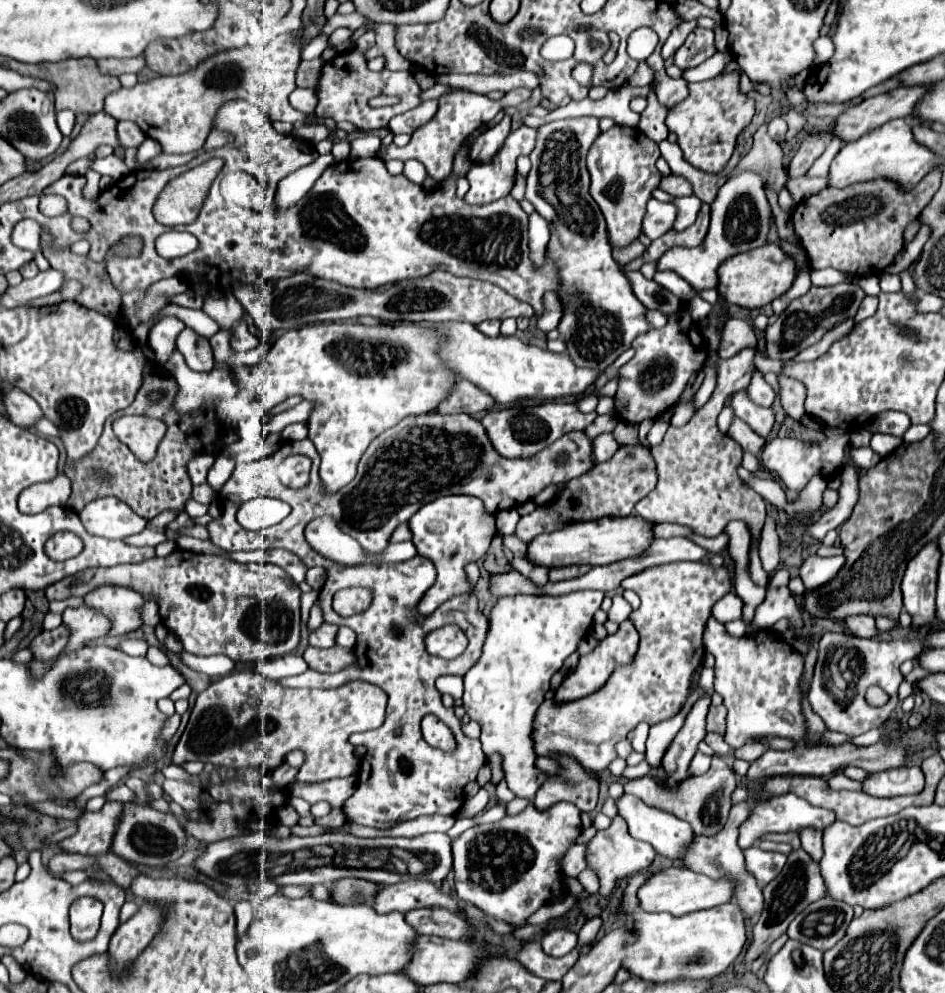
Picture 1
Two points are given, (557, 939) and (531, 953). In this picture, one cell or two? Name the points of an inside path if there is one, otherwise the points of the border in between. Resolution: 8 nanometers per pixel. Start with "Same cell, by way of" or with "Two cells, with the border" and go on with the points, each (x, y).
Two cells, with the border (539, 939), (543, 951), (547, 955), (550, 955), (552, 958), (564, 957), (565, 955), (571, 954), (571, 951), (576, 950), (578, 946)

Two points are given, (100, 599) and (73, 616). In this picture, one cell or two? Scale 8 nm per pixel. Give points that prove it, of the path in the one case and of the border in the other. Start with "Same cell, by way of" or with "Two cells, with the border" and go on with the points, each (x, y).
Two cells, with the border (84, 604), (102, 611), (111, 619), (112, 629), (110, 634)

